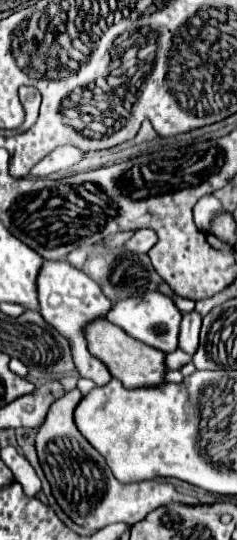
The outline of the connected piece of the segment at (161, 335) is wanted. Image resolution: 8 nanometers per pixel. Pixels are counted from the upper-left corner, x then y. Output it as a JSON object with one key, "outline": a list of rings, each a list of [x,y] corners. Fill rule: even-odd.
{"outline":[[[151,290],[151,294],[141,294],[139,298],[123,298],[111,306],[107,320],[119,328],[123,328],[131,338],[141,340],[147,346],[153,346],[165,354],[177,350],[177,334],[181,312],[175,302],[159,290]]]}

